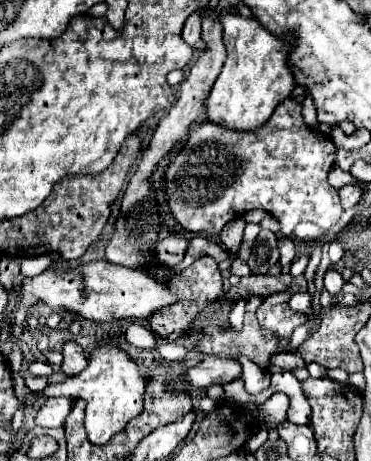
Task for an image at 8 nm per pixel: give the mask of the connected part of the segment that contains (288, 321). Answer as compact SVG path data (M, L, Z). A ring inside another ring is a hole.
M271 294L257 308L259 324L267 330L273 330L277 336L281 336L281 342L287 342L291 338L293 330L307 322L307 316L303 316L301 312L293 312L287 306L287 300L289 300L289 296Z

